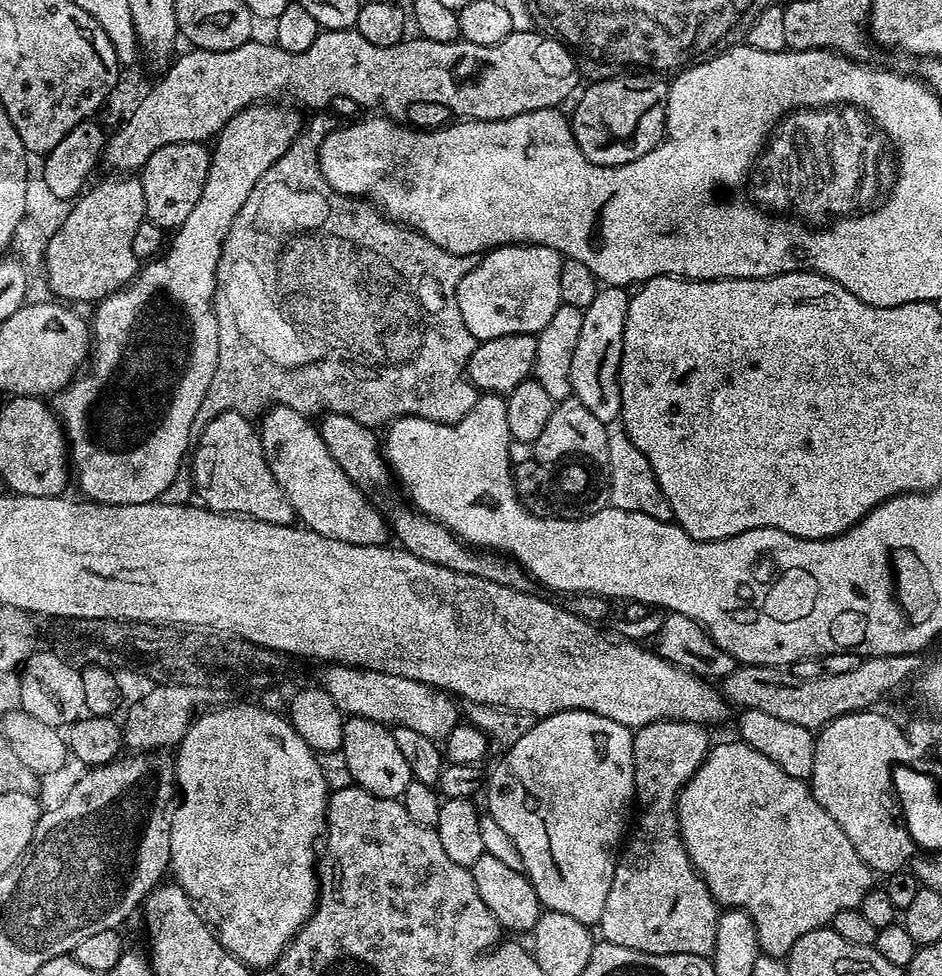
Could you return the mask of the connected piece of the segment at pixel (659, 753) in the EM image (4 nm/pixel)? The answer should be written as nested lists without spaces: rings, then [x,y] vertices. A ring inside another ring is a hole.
[[[659,720],[635,729],[632,738],[636,783],[634,804],[638,812],[640,808],[641,816],[636,829],[634,824],[619,853],[614,882],[610,882],[610,895],[606,897],[606,910],[602,910],[598,931],[604,935],[601,937],[607,943],[626,946],[630,950],[642,950],[646,954],[712,955],[721,909],[686,854],[676,817],[676,800],[680,796],[680,790],[686,786],[686,782],[690,782],[698,766],[702,766],[702,762],[708,757],[708,732],[705,725],[685,720]]]

